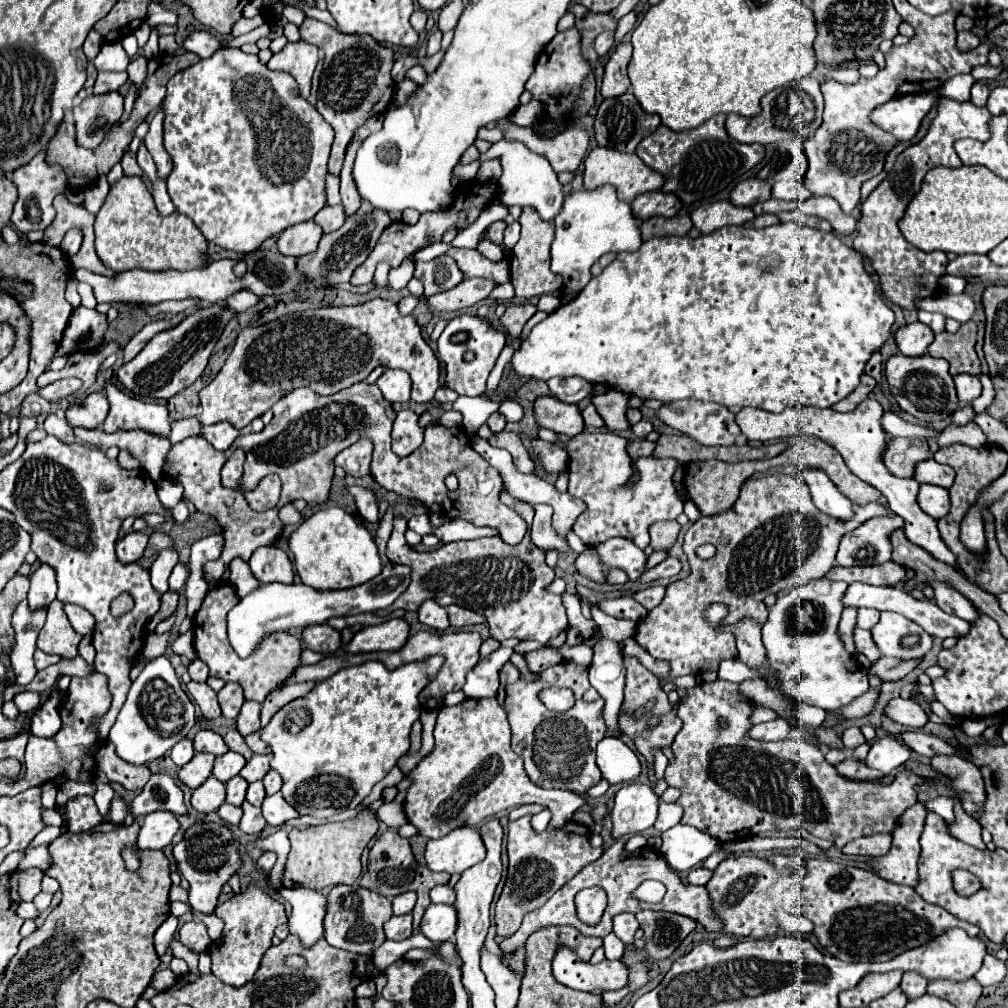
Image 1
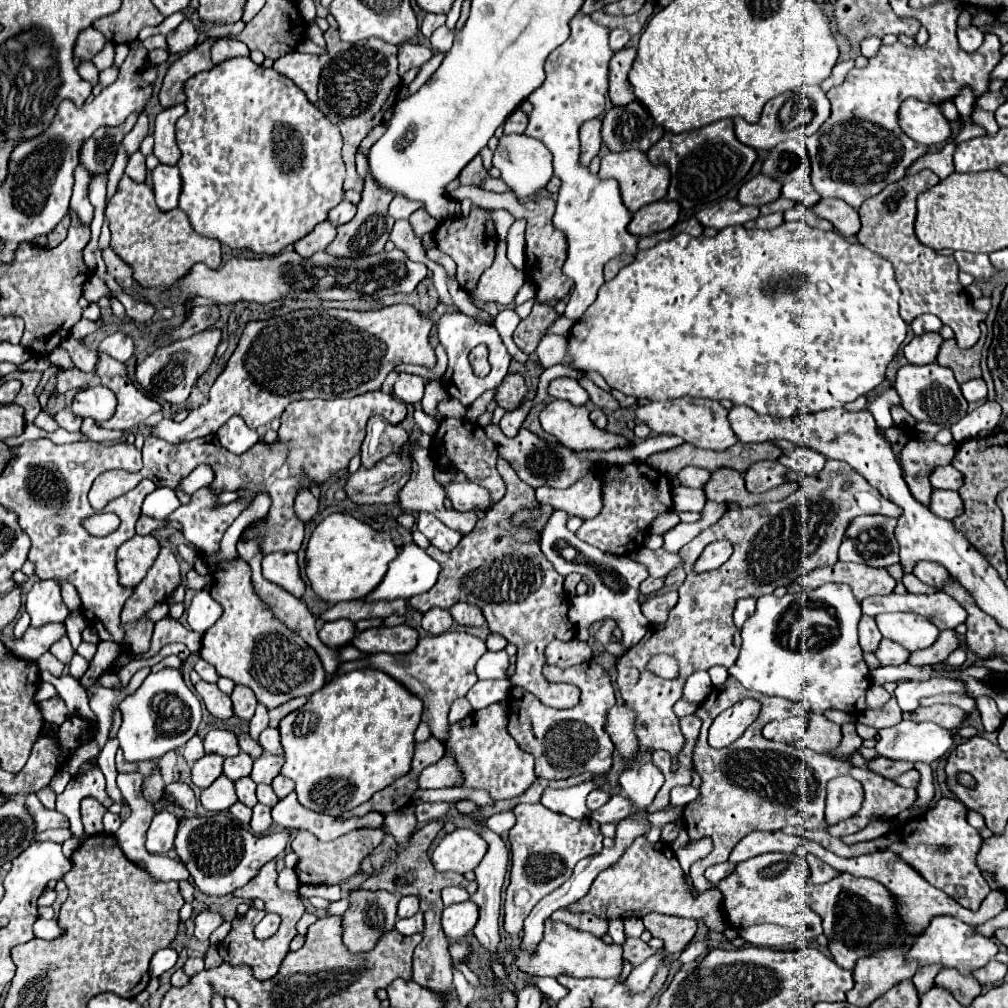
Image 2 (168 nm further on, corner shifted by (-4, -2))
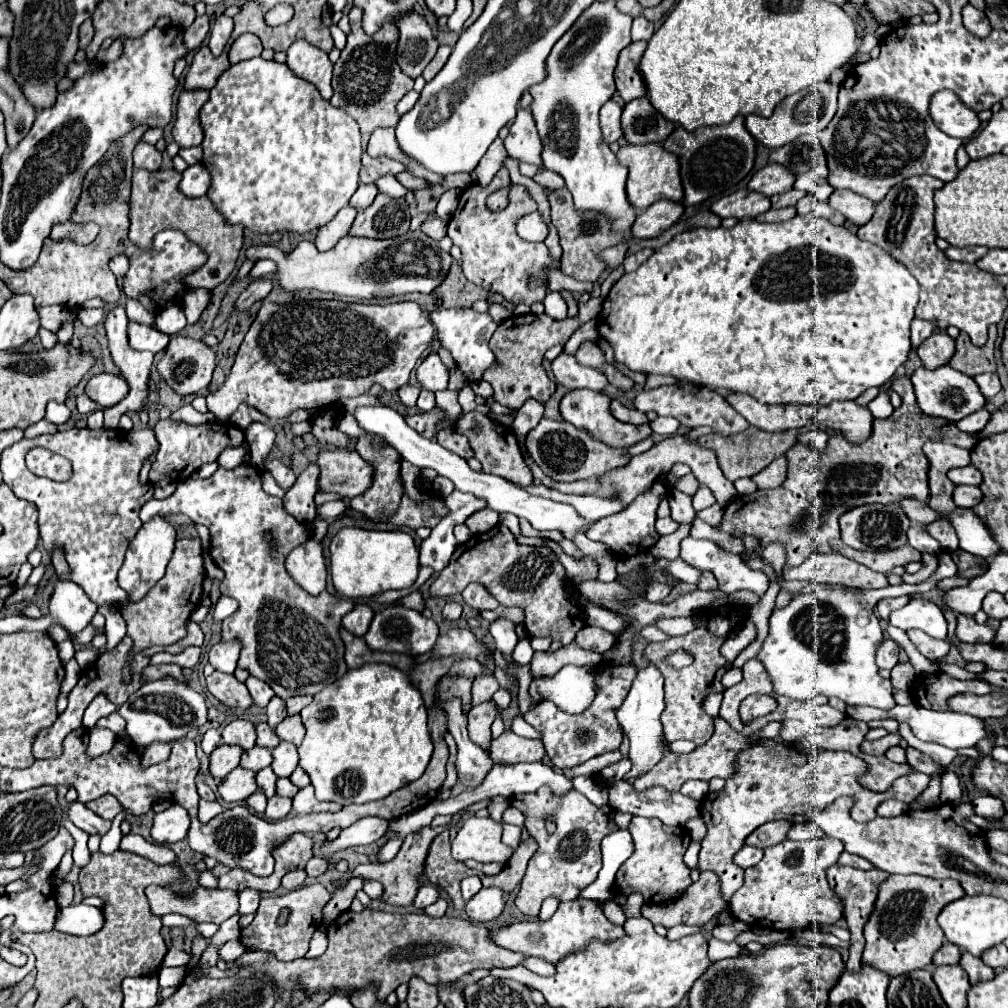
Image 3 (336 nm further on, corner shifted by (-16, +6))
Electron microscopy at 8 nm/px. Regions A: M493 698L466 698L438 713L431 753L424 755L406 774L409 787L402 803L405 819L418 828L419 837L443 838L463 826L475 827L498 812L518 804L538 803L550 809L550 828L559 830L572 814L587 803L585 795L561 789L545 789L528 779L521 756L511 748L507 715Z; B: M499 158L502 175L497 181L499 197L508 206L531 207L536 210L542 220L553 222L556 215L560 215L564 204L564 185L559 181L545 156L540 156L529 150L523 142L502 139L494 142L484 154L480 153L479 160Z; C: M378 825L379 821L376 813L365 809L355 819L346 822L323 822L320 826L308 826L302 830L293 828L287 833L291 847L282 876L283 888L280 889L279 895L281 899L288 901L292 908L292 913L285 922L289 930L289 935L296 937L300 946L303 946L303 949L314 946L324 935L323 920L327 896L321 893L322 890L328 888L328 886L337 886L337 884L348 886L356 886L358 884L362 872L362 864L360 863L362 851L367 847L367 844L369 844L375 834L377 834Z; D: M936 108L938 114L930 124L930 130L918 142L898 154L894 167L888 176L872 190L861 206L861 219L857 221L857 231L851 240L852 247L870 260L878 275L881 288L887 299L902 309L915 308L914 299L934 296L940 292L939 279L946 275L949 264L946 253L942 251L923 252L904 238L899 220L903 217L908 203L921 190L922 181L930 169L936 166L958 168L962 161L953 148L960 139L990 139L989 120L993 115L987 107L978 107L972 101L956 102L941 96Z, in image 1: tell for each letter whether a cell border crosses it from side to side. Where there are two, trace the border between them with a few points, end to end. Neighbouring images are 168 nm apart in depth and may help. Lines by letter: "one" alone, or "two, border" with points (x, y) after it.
A: one
B: one
C: two, border (283, 888), (308, 887), (320, 892)
D: one

